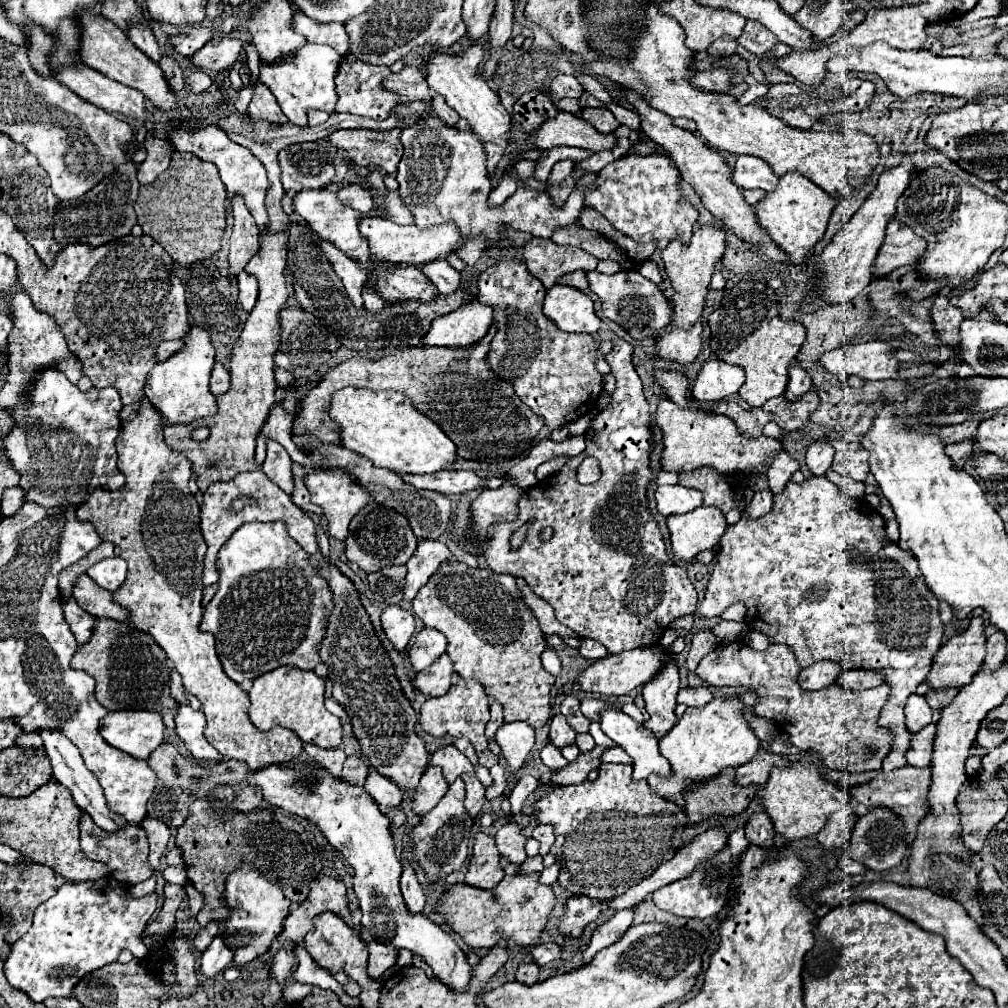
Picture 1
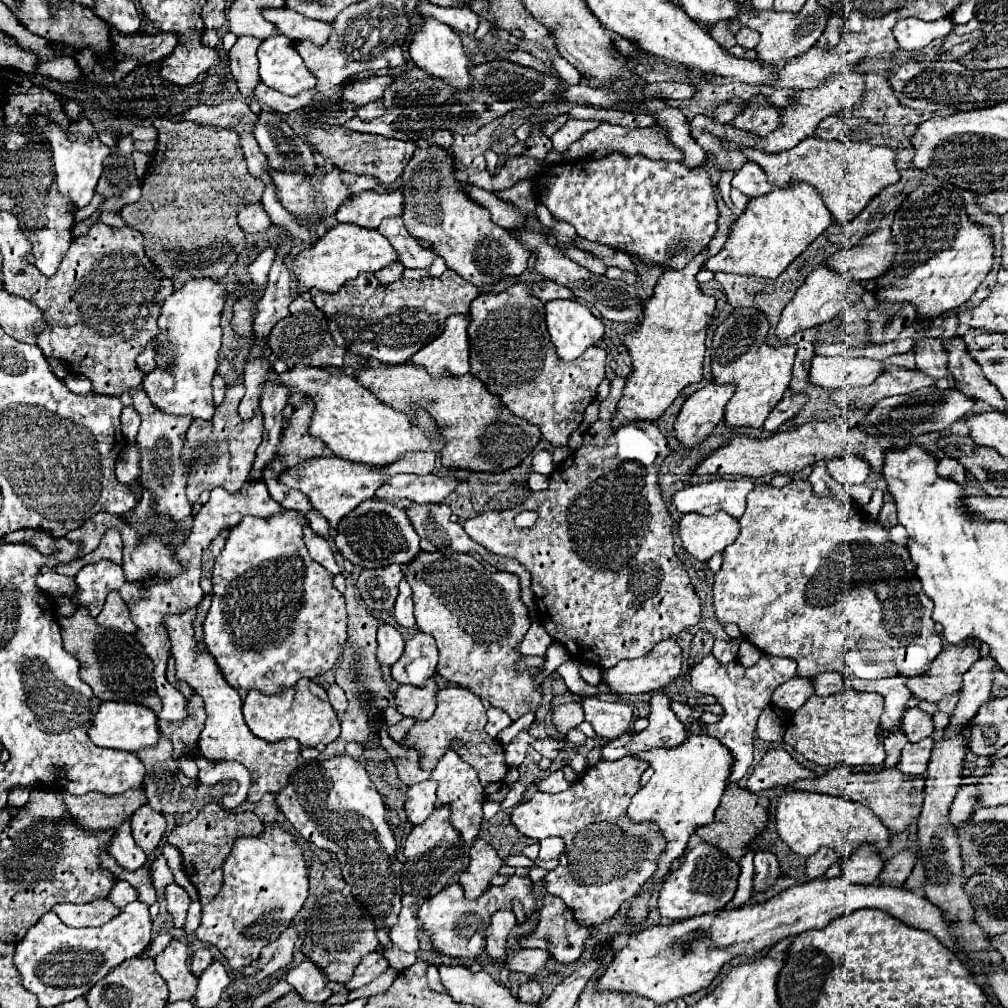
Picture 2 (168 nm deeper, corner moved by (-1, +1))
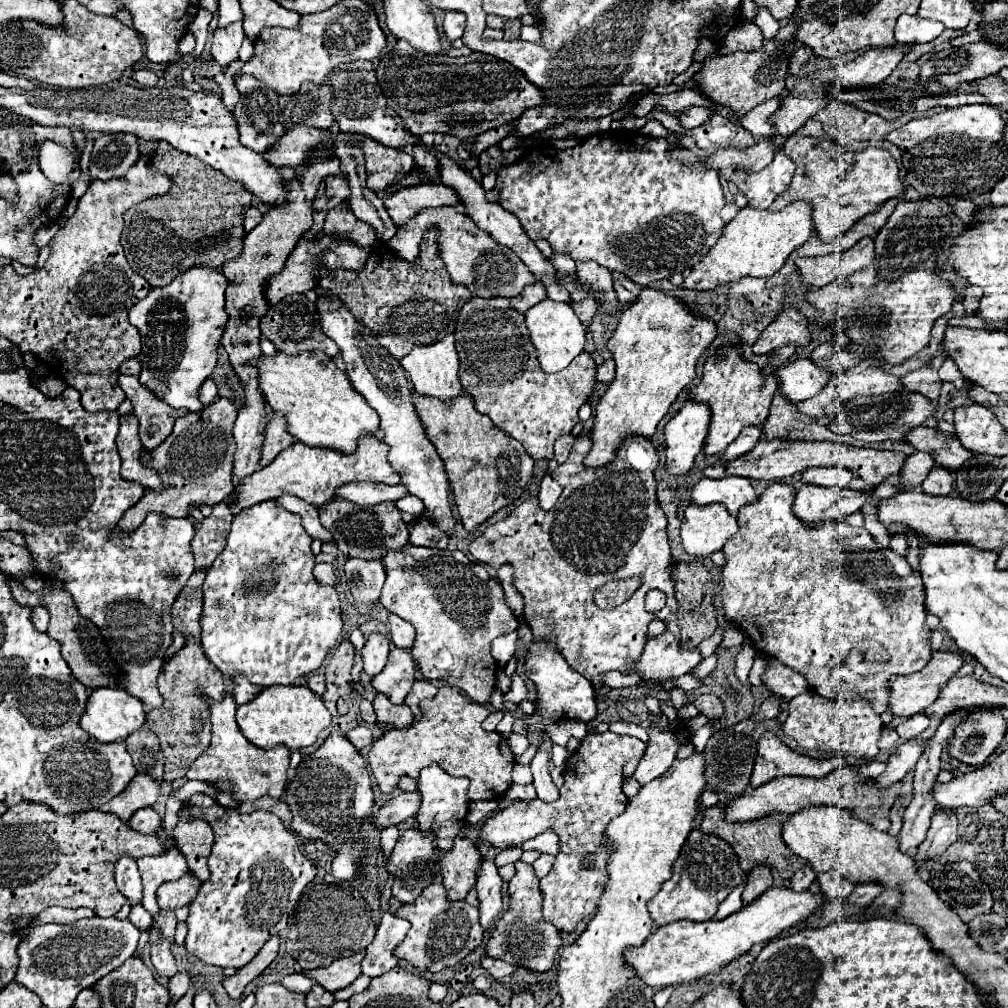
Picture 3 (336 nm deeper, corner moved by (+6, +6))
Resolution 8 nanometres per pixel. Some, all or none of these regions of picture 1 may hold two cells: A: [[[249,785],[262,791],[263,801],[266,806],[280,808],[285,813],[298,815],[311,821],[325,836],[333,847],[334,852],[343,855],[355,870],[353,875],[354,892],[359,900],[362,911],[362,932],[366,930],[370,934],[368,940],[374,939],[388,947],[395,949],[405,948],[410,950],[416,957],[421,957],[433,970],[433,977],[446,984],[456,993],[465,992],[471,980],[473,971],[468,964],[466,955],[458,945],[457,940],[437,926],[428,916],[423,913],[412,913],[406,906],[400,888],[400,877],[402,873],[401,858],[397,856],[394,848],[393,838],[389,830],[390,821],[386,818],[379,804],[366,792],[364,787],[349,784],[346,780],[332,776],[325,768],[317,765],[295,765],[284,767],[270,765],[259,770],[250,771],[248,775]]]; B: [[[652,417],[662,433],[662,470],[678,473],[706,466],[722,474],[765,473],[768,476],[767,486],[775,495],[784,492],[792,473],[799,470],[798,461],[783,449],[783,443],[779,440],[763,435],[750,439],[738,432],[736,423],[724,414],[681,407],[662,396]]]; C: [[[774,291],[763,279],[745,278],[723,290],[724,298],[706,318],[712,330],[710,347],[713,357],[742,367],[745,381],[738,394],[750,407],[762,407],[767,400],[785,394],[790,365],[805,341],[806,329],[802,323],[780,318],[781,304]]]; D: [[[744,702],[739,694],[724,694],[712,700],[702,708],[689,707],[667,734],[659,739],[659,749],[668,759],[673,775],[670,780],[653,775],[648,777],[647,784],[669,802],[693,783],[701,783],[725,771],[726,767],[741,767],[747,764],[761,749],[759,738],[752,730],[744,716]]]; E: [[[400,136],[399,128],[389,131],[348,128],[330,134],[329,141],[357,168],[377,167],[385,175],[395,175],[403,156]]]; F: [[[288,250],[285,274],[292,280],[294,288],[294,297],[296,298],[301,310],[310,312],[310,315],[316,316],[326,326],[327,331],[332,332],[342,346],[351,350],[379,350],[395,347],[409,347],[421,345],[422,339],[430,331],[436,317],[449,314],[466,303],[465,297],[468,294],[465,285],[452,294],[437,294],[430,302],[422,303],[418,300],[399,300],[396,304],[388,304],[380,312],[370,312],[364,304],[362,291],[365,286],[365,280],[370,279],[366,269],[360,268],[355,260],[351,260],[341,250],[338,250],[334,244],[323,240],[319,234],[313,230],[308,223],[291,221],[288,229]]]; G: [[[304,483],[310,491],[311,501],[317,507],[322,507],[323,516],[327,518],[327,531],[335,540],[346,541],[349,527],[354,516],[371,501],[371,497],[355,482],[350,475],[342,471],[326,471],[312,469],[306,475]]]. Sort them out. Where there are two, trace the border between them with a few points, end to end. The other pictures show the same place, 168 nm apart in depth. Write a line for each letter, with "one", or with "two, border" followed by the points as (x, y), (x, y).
A: one
B: two, border (783, 449), (773, 458), (764, 472)
C: one
D: one
E: one
F: two, border (319, 237), (316, 243), (341, 280), (347, 296), (360, 312), (366, 311)
G: one

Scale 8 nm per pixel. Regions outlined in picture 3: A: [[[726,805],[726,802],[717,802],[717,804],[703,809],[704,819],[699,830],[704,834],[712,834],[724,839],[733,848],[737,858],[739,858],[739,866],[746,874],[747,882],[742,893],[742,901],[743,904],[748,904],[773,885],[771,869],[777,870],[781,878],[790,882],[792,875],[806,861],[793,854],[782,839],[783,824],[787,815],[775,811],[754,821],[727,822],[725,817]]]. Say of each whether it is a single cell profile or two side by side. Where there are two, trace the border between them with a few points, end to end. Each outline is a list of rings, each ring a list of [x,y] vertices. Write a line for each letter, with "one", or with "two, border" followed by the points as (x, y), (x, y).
A: two, border (771, 868), (766, 864), (758, 863), (746, 874)

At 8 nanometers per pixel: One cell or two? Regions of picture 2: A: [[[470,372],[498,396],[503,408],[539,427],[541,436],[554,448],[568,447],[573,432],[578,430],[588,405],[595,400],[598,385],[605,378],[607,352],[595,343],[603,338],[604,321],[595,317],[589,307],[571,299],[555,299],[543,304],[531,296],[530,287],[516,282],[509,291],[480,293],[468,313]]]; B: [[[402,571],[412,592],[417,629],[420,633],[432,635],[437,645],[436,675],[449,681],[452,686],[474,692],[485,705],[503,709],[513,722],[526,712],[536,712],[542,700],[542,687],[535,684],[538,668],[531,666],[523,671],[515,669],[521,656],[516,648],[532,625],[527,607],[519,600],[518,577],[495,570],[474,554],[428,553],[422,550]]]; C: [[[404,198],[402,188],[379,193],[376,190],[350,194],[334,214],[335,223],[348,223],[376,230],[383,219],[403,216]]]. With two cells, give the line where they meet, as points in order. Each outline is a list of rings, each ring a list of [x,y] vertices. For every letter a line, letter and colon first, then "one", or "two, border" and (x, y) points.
A: two, border (544, 304), (544, 322), (549, 340), (562, 360), (574, 359), (589, 346), (594, 345)
B: one
C: one

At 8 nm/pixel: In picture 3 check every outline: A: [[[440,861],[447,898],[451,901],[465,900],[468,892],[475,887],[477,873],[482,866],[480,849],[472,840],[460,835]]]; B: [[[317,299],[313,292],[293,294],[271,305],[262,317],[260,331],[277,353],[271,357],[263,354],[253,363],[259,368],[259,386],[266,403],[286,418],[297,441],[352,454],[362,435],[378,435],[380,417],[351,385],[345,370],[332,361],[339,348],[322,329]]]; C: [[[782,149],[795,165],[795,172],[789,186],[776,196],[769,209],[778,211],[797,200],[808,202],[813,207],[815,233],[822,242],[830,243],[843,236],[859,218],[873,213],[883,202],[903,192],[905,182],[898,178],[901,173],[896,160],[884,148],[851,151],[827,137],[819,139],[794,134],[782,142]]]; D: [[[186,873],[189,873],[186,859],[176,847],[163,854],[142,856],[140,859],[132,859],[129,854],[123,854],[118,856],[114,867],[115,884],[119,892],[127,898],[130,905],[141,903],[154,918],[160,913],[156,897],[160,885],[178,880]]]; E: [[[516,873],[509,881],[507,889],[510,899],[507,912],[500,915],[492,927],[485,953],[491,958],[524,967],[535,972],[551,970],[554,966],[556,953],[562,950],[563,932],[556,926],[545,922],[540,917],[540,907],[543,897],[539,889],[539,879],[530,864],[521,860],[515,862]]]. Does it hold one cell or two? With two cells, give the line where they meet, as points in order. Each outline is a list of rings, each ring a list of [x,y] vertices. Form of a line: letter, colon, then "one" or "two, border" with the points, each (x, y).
A: one
B: two, border (277, 352), (295, 355), (303, 351), (321, 350), (332, 357)
C: one
D: two, border (137, 859), (136, 866), (141, 882), (141, 902)
E: one

